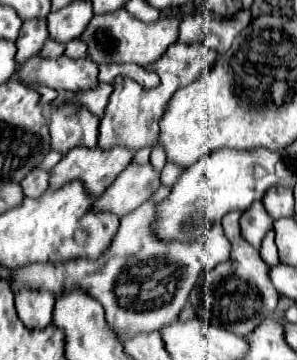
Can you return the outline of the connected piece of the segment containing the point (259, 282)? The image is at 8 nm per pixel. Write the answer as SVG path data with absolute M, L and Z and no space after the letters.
M230 211L222 217L224 233L232 243L232 255L230 255L228 263L218 265L214 271L206 273L202 301L196 307L196 311L198 311L198 317L202 317L218 327L234 331L236 335L246 335L254 327L258 327L262 321L272 317L280 295L270 281L270 267L266 265L266 261L260 257L260 253L254 247L250 247L238 235L240 215L242 215L242 211Z

